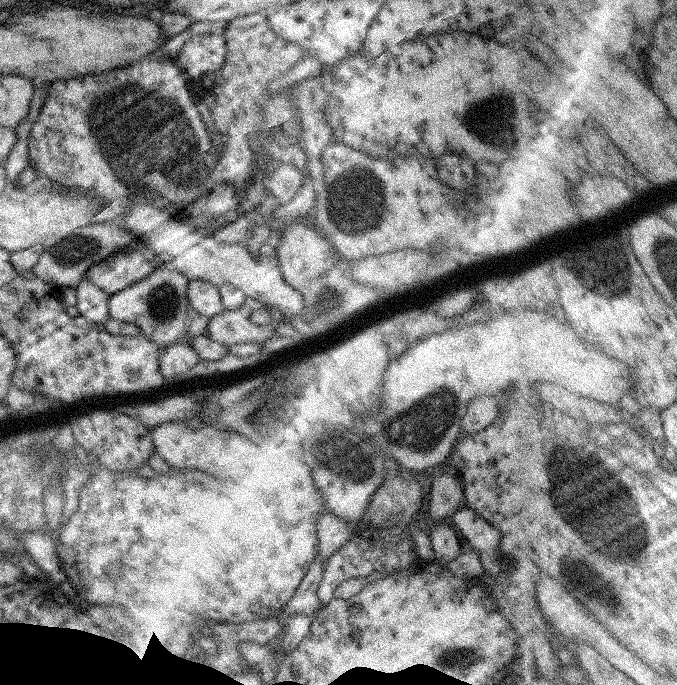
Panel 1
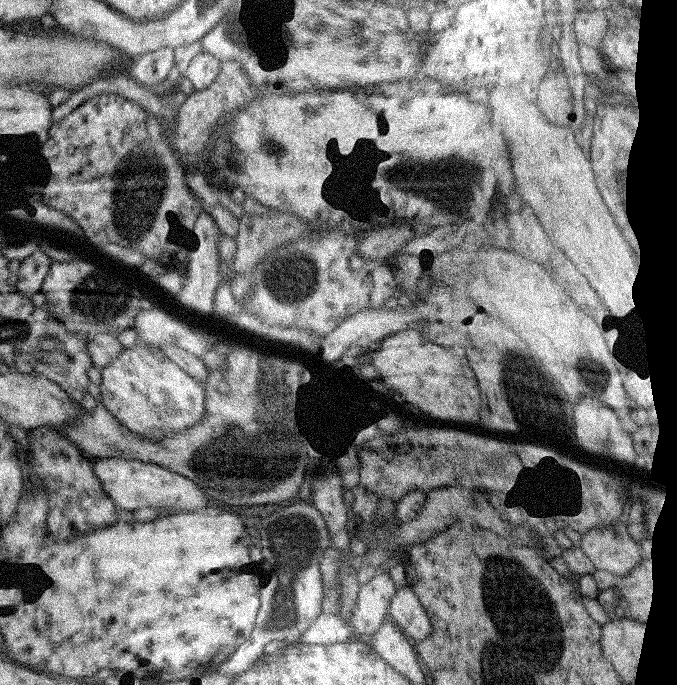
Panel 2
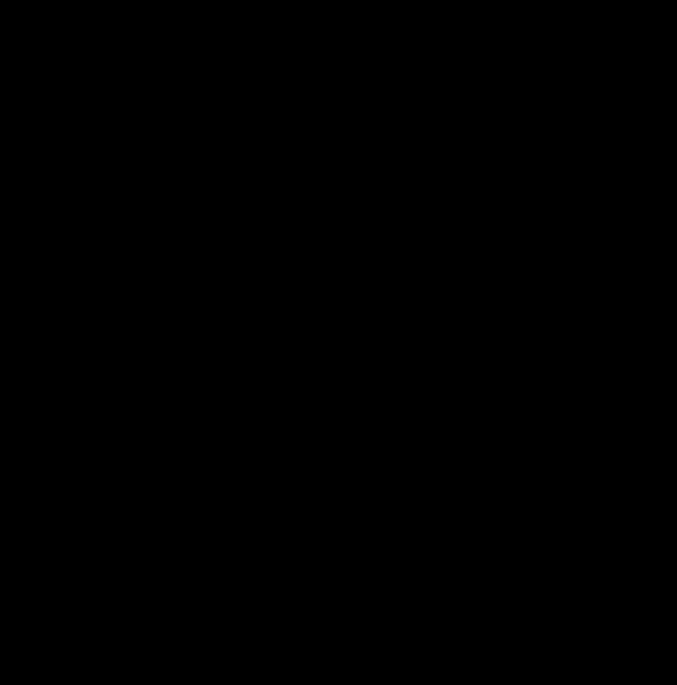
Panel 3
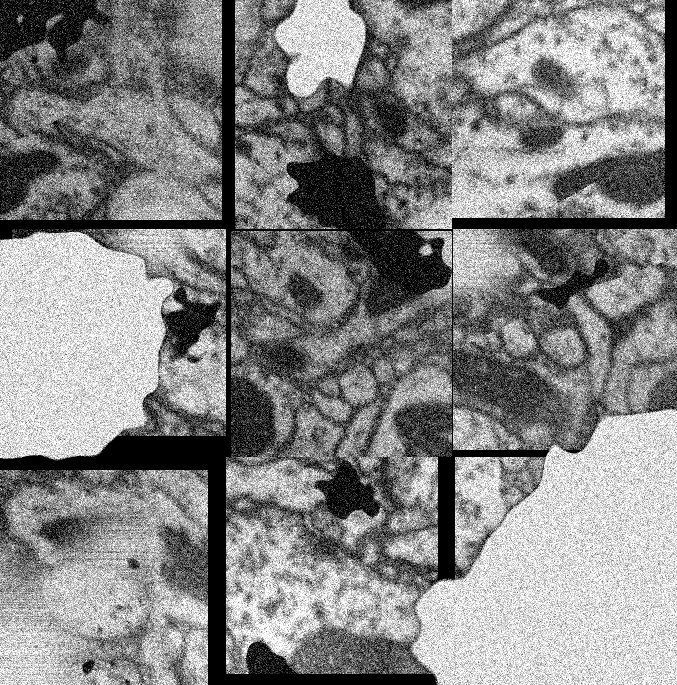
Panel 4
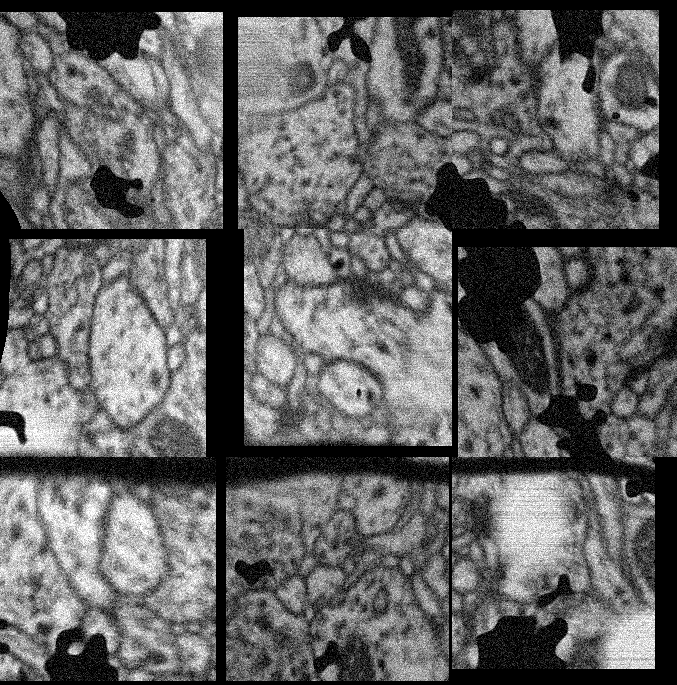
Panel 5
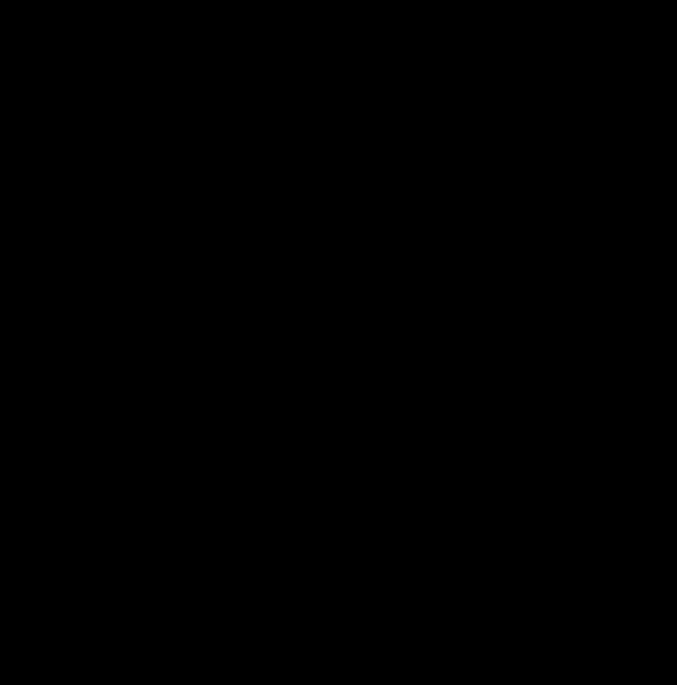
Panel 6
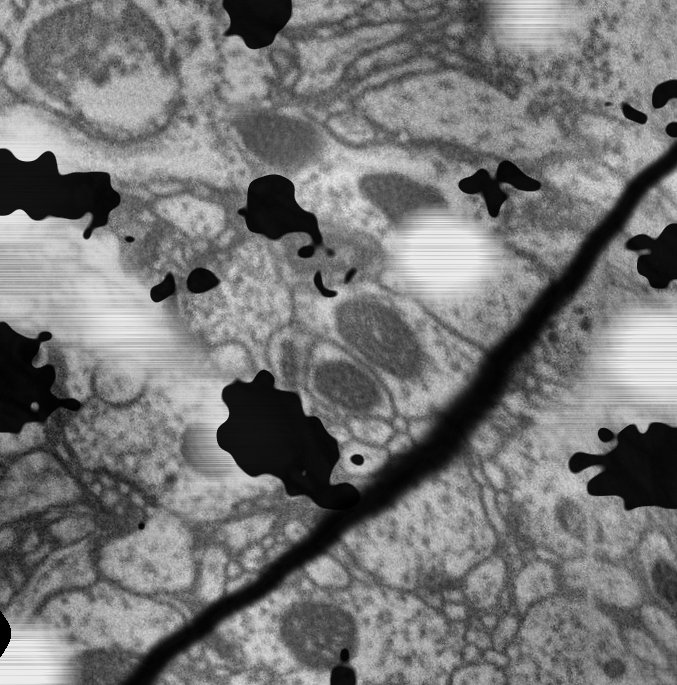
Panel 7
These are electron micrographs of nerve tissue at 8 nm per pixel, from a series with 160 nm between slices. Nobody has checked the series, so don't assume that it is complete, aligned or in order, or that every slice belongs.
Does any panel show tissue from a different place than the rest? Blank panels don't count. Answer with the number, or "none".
5

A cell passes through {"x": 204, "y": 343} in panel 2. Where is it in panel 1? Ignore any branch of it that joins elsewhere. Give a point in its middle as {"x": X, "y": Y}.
{"x": 230, "y": 327}

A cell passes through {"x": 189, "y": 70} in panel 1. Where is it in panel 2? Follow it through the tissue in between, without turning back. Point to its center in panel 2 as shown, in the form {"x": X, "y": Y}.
{"x": 201, "y": 72}

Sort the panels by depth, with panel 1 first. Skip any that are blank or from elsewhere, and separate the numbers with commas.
1, 2, 4, 7

